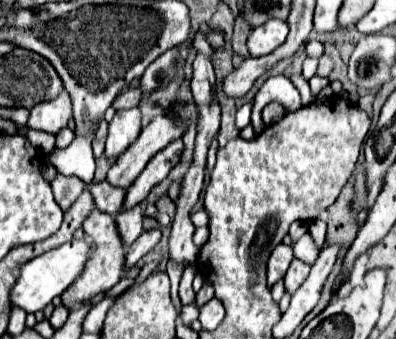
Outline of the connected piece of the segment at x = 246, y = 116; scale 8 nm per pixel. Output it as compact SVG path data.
M252 102L250 104L244 104L238 110L238 114L236 114L236 128L238 130L244 130L250 124L250 110L252 110Z

